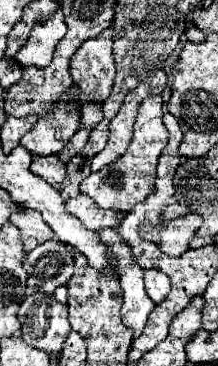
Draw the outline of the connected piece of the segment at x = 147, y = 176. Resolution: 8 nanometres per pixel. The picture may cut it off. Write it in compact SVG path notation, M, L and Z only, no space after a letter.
M162 95L146 97L140 105L140 113L134 123L134 139L130 141L126 153L112 165L102 167L96 173L90 173L82 185L80 191L88 197L92 197L102 209L116 209L128 213L136 203L142 203L146 195L154 193L154 181L156 181L156 163L166 147L168 131L162 123Z

